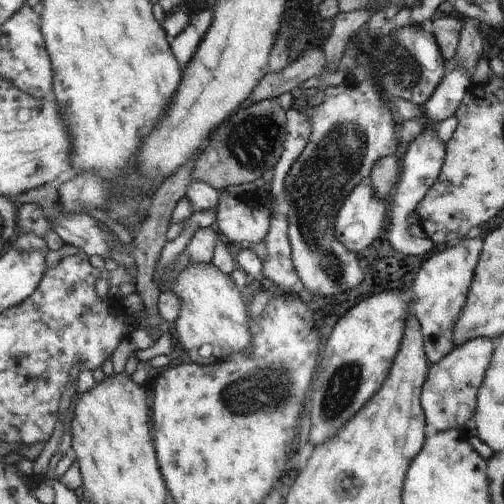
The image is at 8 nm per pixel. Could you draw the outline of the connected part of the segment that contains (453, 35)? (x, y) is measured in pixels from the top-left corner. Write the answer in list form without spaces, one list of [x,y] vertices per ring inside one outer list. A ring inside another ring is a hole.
[[[456,13],[439,14],[425,24],[426,30],[434,36],[434,40],[438,43],[439,52],[442,52],[445,62],[455,57],[462,21],[462,18]]]

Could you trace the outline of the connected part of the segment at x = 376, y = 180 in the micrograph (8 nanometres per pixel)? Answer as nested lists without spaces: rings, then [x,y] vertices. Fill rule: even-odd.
[[[396,155],[381,158],[372,166],[370,185],[380,200],[388,200],[400,182],[400,165]]]

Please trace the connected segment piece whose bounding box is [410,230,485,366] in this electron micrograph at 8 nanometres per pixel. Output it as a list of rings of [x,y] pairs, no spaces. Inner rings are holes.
[[[483,230],[474,232],[455,246],[432,254],[416,274],[416,280],[412,284],[414,294],[410,304],[411,311],[421,326],[428,366],[438,364],[446,354],[457,347],[456,342],[453,342],[452,328],[466,304],[468,289],[474,280],[475,268],[483,249],[484,233]]]

